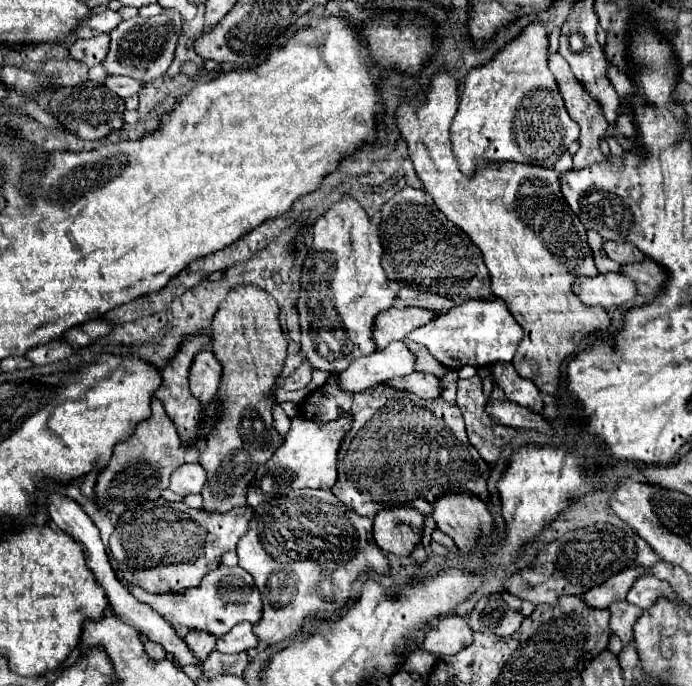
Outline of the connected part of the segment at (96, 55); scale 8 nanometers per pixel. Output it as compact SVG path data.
M100 34L88 40L74 40L70 46L70 54L76 60L82 60L88 66L96 66L104 62L104 56L108 54L108 44L110 44L110 36L108 34Z

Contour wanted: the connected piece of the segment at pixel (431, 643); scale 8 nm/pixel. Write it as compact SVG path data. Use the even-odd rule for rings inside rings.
M446 616L440 618L438 628L432 628L432 632L426 634L420 648L434 652L436 656L452 656L460 652L460 648L472 644L472 640L474 640L474 632L468 626L466 618Z

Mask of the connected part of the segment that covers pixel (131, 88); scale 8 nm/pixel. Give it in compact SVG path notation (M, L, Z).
M108 76L108 78L104 80L104 84L106 84L112 92L116 92L120 98L128 98L128 96L132 96L132 94L136 94L136 92L140 90L140 86L136 86L136 80L132 80L132 78L122 78L122 76Z

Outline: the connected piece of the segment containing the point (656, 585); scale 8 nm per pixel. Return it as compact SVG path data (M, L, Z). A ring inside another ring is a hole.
M642 574L634 580L626 600L640 608L650 608L660 596L676 596L668 582L658 580L654 574Z

